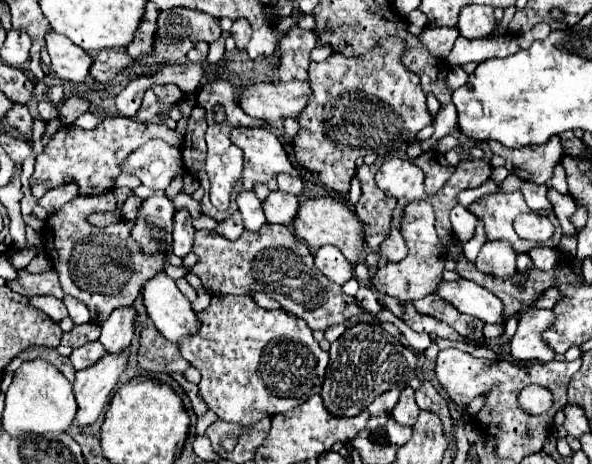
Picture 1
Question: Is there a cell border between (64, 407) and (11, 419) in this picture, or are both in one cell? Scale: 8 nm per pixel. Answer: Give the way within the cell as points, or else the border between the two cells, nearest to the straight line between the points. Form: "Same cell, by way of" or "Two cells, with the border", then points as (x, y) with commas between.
Same cell, by way of (38, 417)

